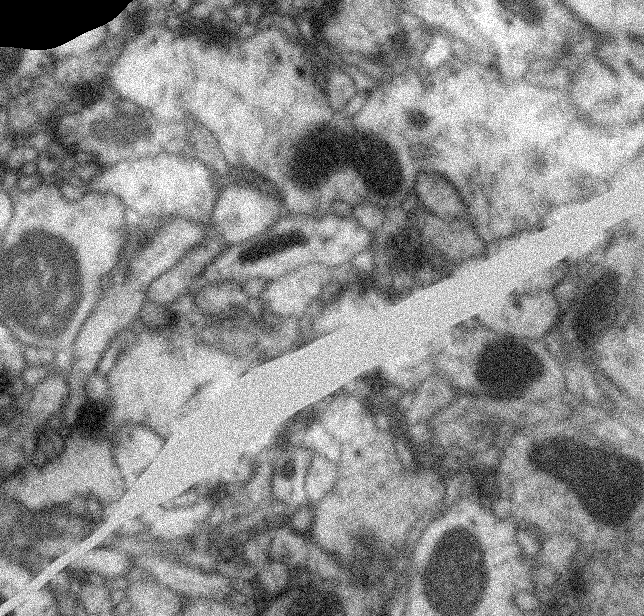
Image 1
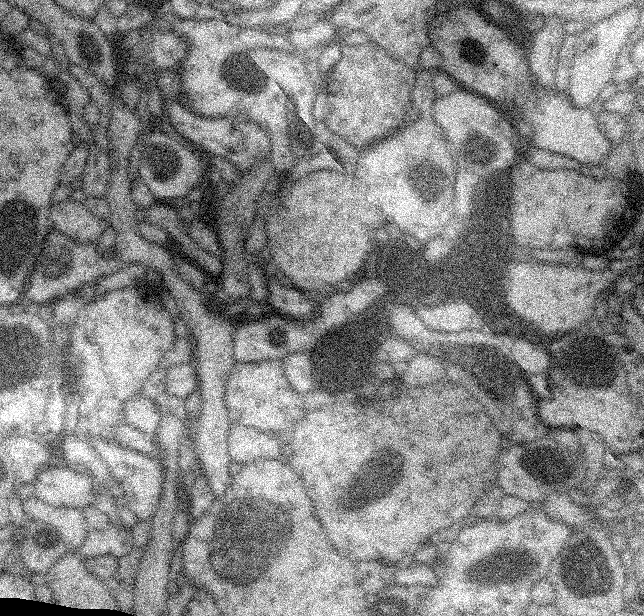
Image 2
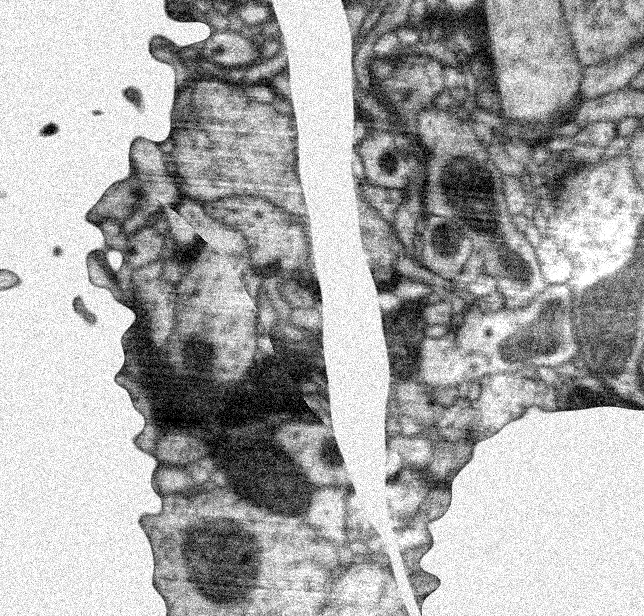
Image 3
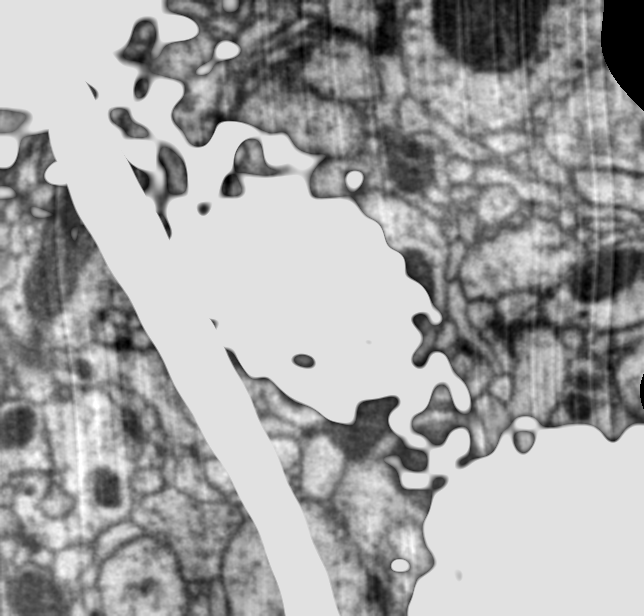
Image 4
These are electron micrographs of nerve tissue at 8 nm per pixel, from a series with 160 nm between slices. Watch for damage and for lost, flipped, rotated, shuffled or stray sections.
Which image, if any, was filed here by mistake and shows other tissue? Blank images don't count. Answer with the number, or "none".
1

